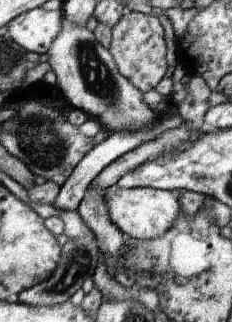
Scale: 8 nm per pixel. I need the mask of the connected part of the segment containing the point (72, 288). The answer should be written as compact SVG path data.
M62 211L64 223L64 234L70 238L69 242L62 247L62 258L59 260L59 265L50 278L44 279L42 282L30 287L30 290L24 290L24 294L20 294L18 302L24 304L36 305L59 305L65 303L69 298L82 288L82 282L86 278L92 277L94 269L99 263L98 248L94 243L93 235L88 231L88 228L82 223L82 218L77 211Z

